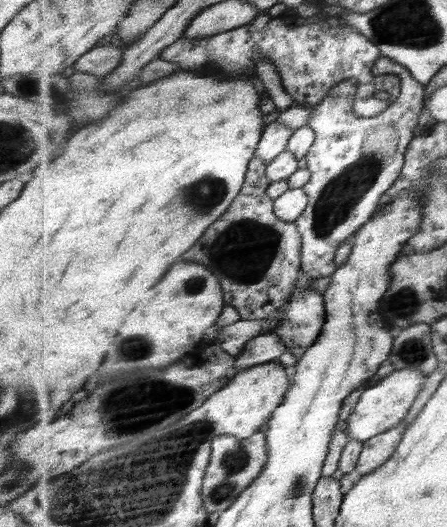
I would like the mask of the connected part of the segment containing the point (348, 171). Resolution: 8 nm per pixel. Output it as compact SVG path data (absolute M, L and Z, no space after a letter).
M381 57L374 72L402 81L402 96L385 112L371 118L356 114L353 102L358 83L357 79L348 78L316 106L309 119L308 125L317 132L317 140L306 156L313 176L304 188L311 201L295 223L304 236L304 270L313 280L337 272L334 262L341 244L353 239L374 218L385 193L403 176L415 128L421 124L426 86L407 66L391 57Z

